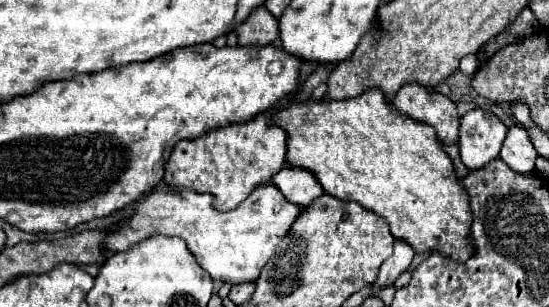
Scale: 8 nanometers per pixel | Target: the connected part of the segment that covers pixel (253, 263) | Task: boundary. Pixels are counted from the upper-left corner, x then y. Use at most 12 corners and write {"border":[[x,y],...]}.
{"border":[[273,184],[235,210],[157,186],[103,246],[179,236],[213,280],[253,282],[301,206]]}

